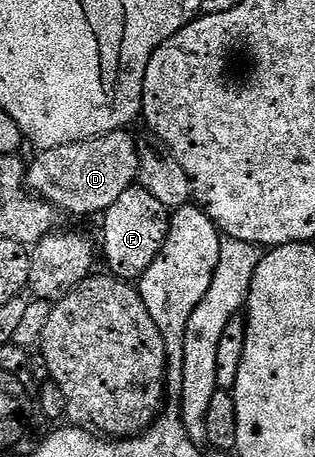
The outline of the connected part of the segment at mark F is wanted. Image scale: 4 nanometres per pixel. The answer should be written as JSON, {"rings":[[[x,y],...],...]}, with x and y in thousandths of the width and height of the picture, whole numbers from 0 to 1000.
{"rings":[[[429,407],[394,416],[368,442],[356,442],[349,457],[321,475],[324,481],[324,534],[317,525],[317,551],[337,558],[337,578],[352,597],[381,613],[435,617],[454,600],[495,573],[495,556],[527,527],[527,514],[540,501],[543,457],[524,455],[498,433],[483,433],[470,416],[448,407]]]}

